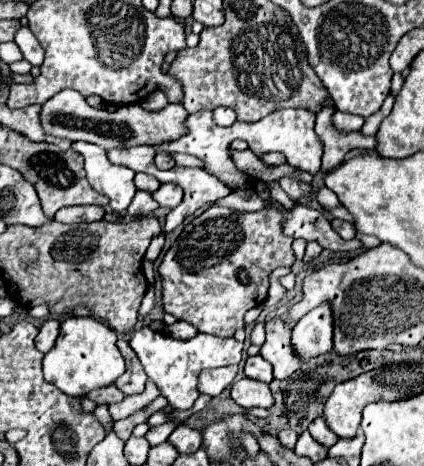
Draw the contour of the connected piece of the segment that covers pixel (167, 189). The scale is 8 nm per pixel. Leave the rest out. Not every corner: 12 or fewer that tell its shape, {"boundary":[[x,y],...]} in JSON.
{"boundary":[[162,184],[152,196],[160,206],[174,208],[182,188]]}

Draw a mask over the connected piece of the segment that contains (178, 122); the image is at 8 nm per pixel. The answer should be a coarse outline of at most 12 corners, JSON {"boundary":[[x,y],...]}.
{"boundary":[[62,90],[42,104],[46,134],[106,150],[184,136],[182,104],[146,112],[88,106]]}

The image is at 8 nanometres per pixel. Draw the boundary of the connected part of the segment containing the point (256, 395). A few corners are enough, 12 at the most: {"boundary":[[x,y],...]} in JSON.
{"boundary":[[234,382],[232,400],[242,408],[272,408],[268,384]]}

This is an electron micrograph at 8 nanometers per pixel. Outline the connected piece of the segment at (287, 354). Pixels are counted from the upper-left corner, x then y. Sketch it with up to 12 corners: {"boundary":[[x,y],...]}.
{"boundary":[[266,322],[260,354],[274,366],[274,378],[288,378],[302,366],[290,344],[292,326]]}

